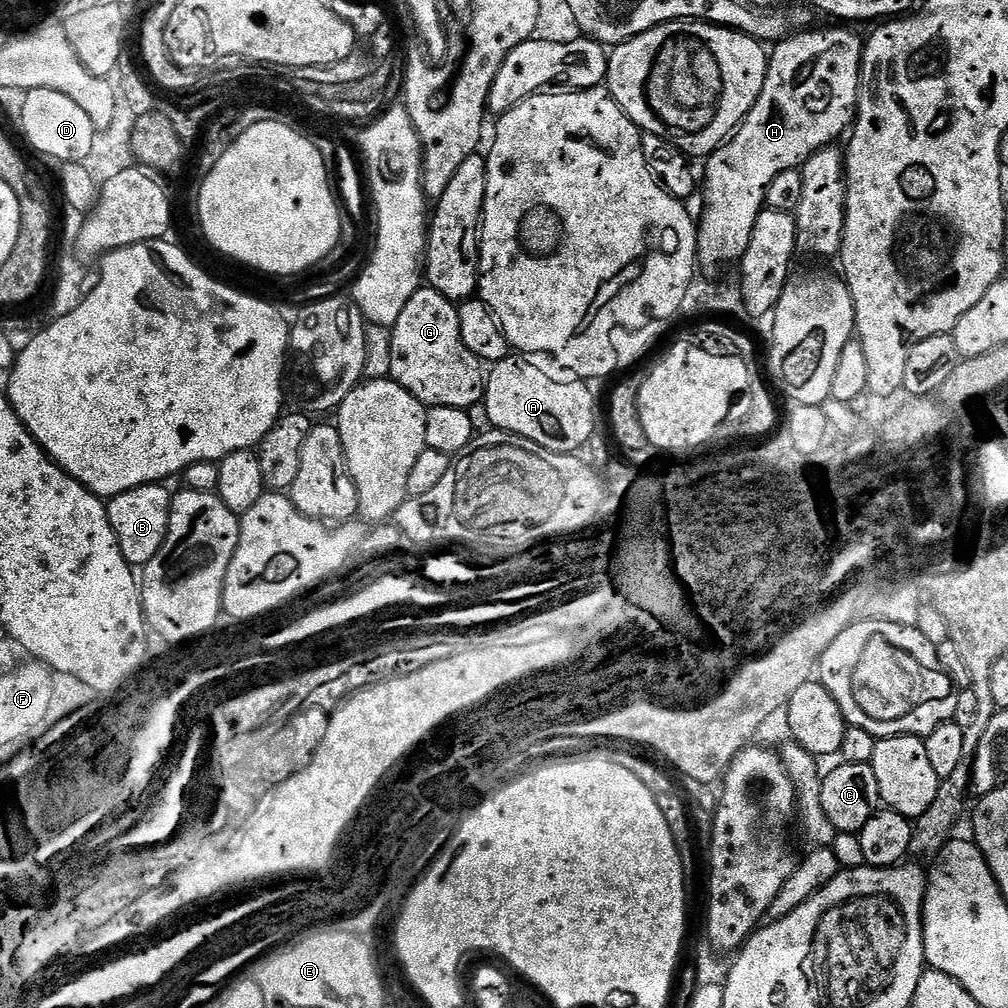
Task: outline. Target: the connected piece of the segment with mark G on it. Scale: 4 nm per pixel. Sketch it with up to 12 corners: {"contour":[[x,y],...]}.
{"contour":[[431,286],[390,329],[389,377],[425,406],[484,398],[460,309]]}

